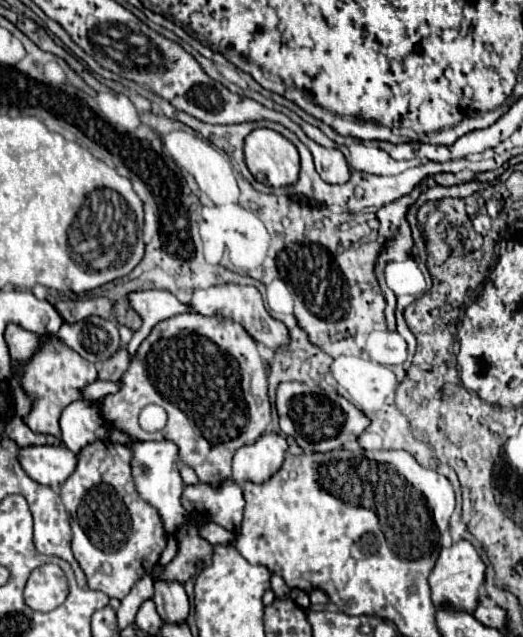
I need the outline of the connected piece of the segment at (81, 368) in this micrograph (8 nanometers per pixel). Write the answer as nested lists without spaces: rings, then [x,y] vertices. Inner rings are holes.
[[[43,336],[43,342],[39,350],[23,364],[21,382],[25,392],[31,396],[33,404],[29,414],[23,418],[23,422],[39,434],[53,434],[59,436],[59,416],[65,406],[69,406],[75,400],[81,400],[81,390],[97,380],[95,364],[81,358],[75,350],[71,350],[67,344],[63,344],[57,336]]]

